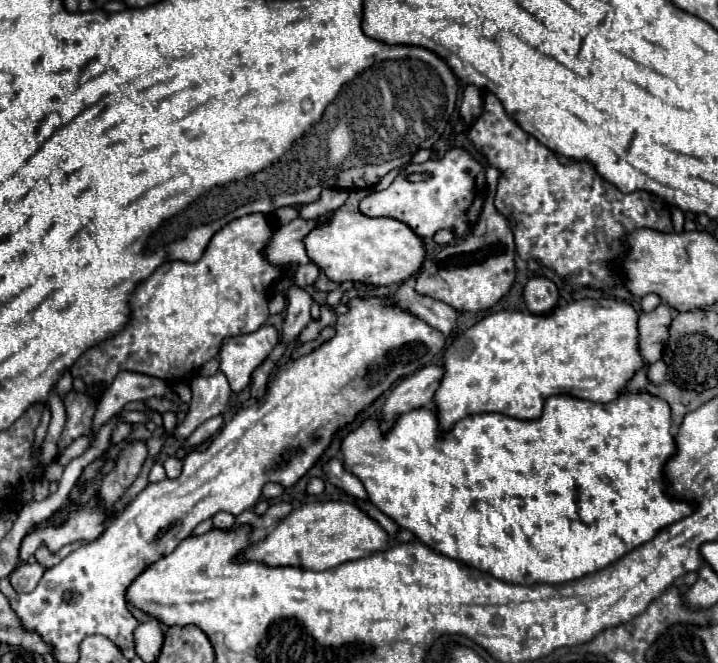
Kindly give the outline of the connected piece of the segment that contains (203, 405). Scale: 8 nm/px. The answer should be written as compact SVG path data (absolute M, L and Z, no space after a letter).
M218 372L210 378L198 376L192 380L190 388L192 388L190 410L188 410L184 422L178 424L176 430L172 432L172 436L176 440L188 438L200 424L204 424L208 418L222 414L226 410L226 406L230 404L232 390L222 372Z

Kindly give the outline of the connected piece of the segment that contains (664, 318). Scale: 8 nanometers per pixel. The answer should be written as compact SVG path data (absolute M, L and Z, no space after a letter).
M660 304L650 314L640 314L638 320L638 352L644 360L644 364L652 364L662 358L662 350L666 346L666 326L670 324L670 318L674 310L666 304Z

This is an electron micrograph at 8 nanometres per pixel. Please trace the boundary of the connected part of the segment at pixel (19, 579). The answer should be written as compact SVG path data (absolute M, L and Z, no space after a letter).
M34 562L34 564L22 564L10 574L10 584L14 586L16 592L32 592L36 584L40 582L44 574L44 566Z

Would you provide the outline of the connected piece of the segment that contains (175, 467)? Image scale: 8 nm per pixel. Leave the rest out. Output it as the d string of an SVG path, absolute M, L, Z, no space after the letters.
M166 458L163 462L163 467L166 468L166 476L168 478L176 478L182 472L182 462L178 458Z

